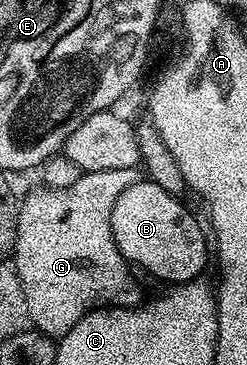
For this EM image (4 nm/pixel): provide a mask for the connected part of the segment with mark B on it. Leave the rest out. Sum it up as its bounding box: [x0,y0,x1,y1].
[110,182,208,285]

